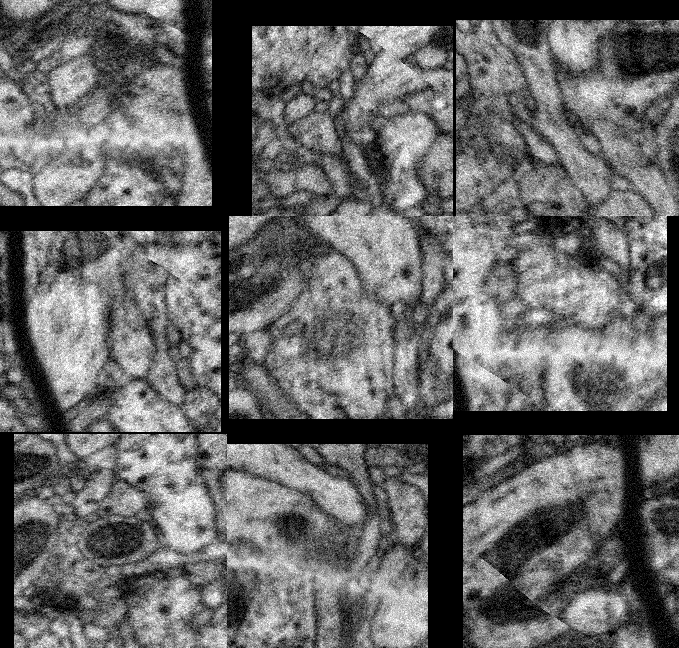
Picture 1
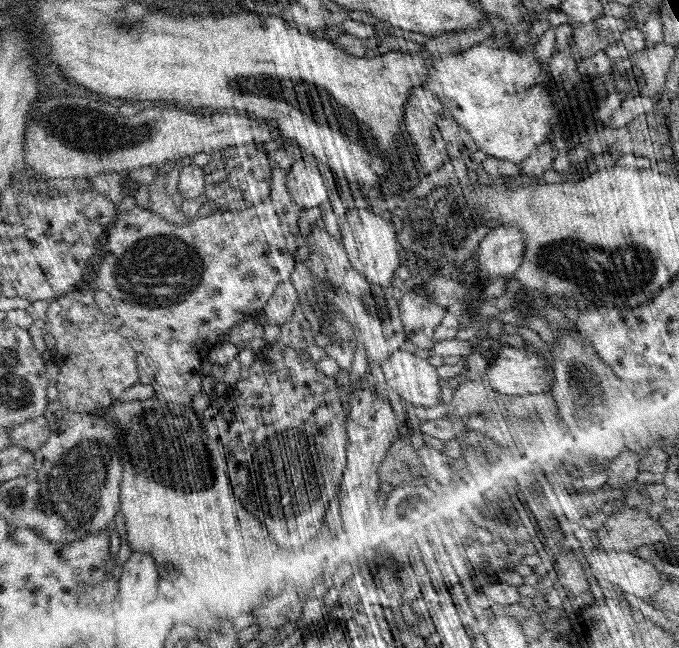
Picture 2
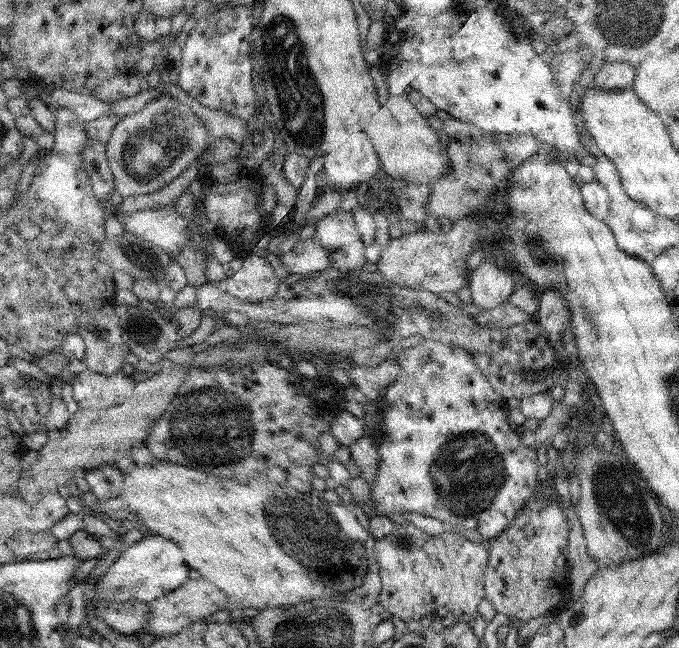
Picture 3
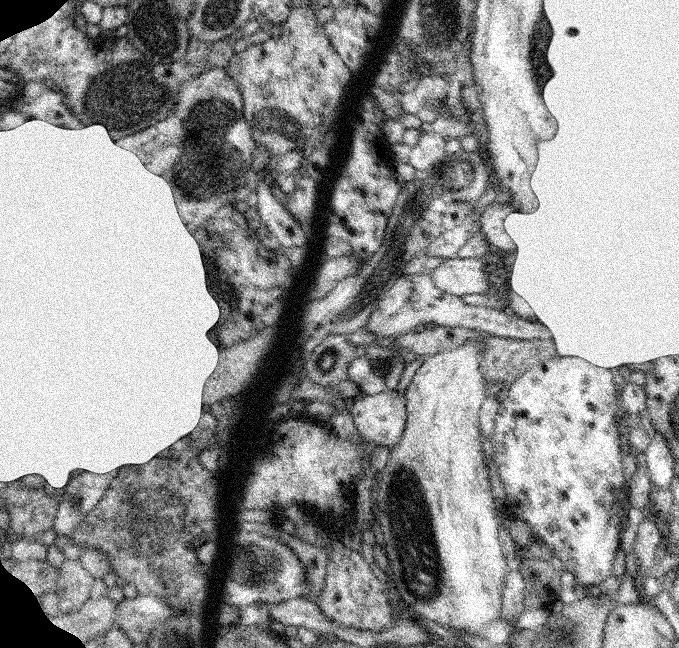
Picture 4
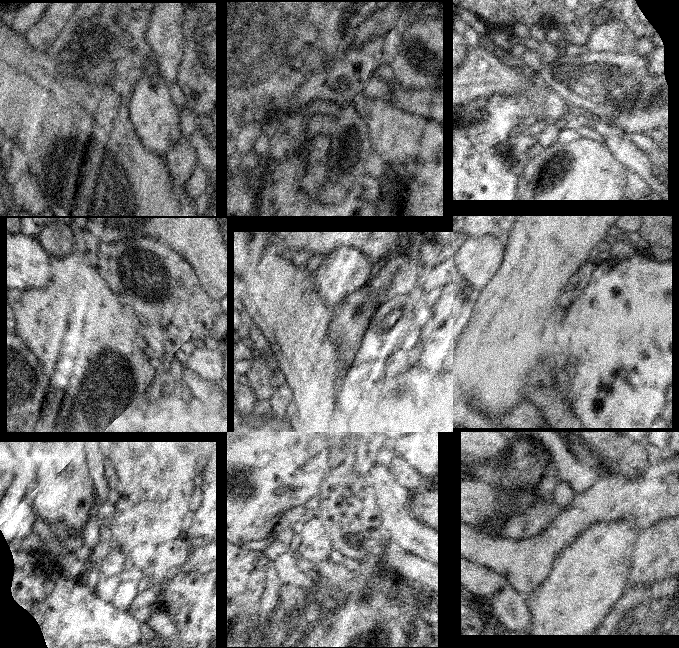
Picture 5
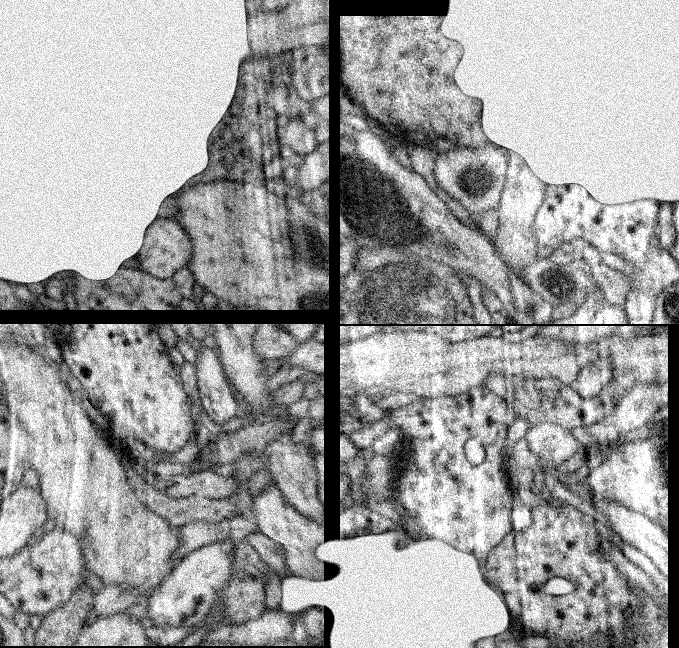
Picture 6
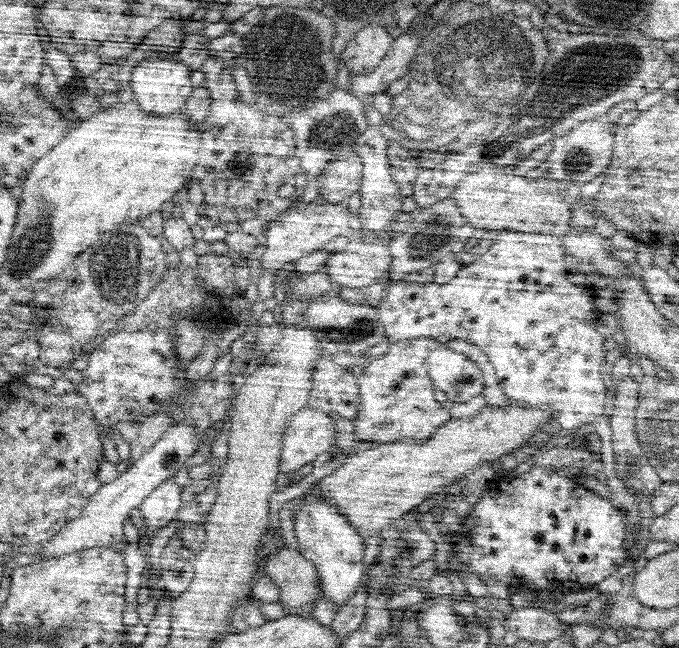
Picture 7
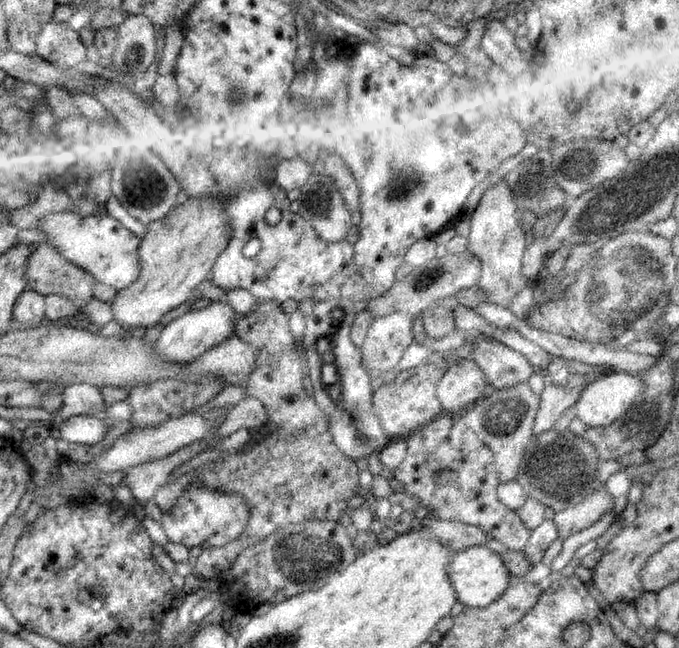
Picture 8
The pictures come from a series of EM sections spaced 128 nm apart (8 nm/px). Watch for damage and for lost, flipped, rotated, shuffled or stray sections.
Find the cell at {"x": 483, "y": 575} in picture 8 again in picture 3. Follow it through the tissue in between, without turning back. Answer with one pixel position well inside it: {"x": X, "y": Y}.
{"x": 151, "y": 571}

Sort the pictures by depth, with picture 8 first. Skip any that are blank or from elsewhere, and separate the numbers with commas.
8, 7, 6, 5, 4, 3, 2, 1

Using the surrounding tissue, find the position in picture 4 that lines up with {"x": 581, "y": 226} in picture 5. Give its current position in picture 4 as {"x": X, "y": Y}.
{"x": 462, "y": 524}

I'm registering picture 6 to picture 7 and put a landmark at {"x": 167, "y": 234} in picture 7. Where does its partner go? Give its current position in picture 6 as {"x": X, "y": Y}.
{"x": 312, "y": 190}

